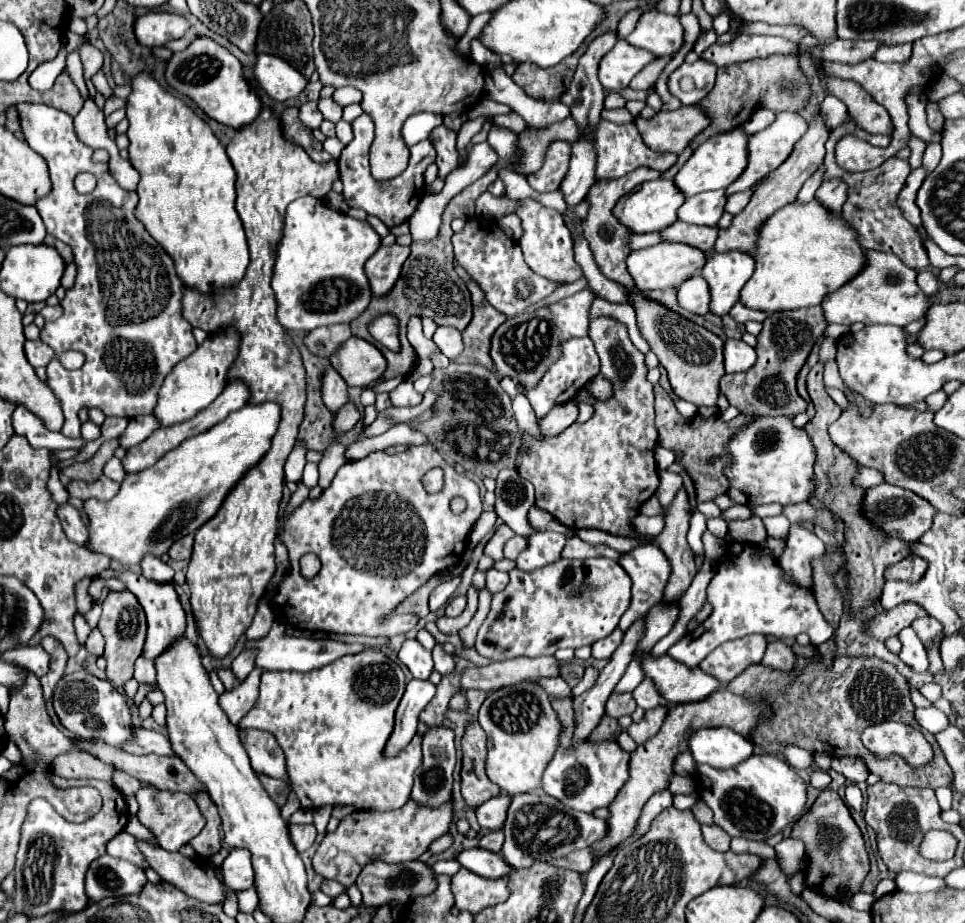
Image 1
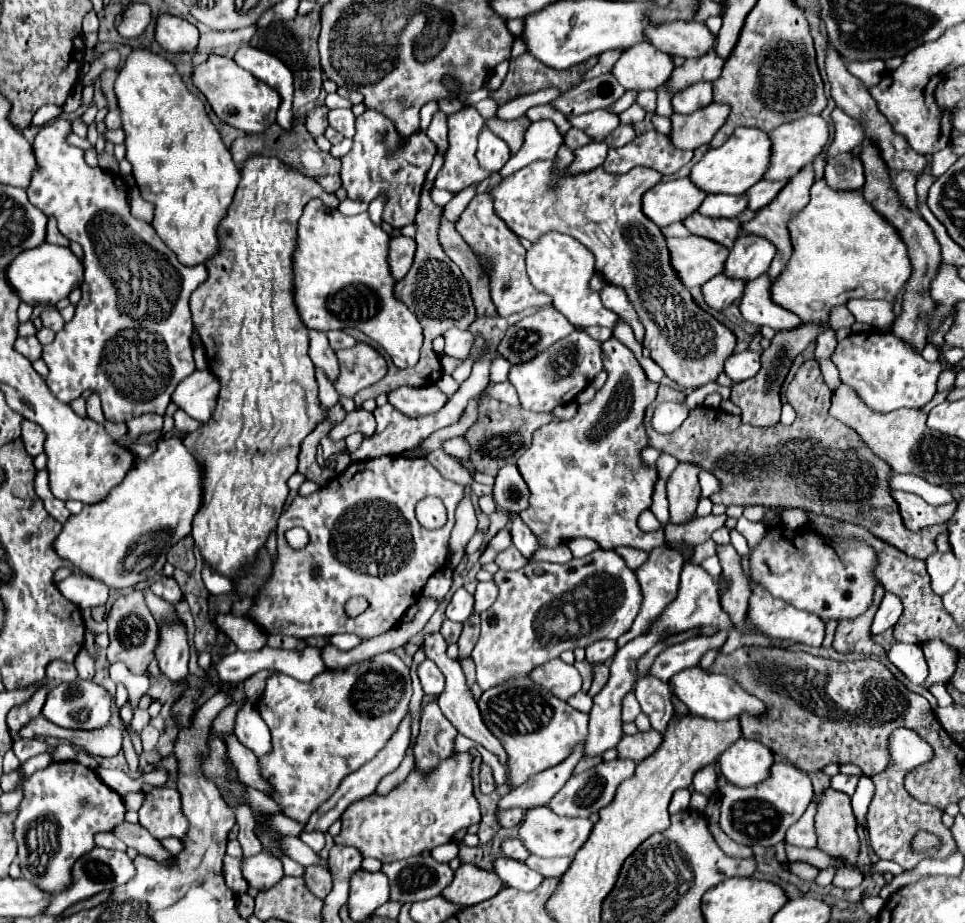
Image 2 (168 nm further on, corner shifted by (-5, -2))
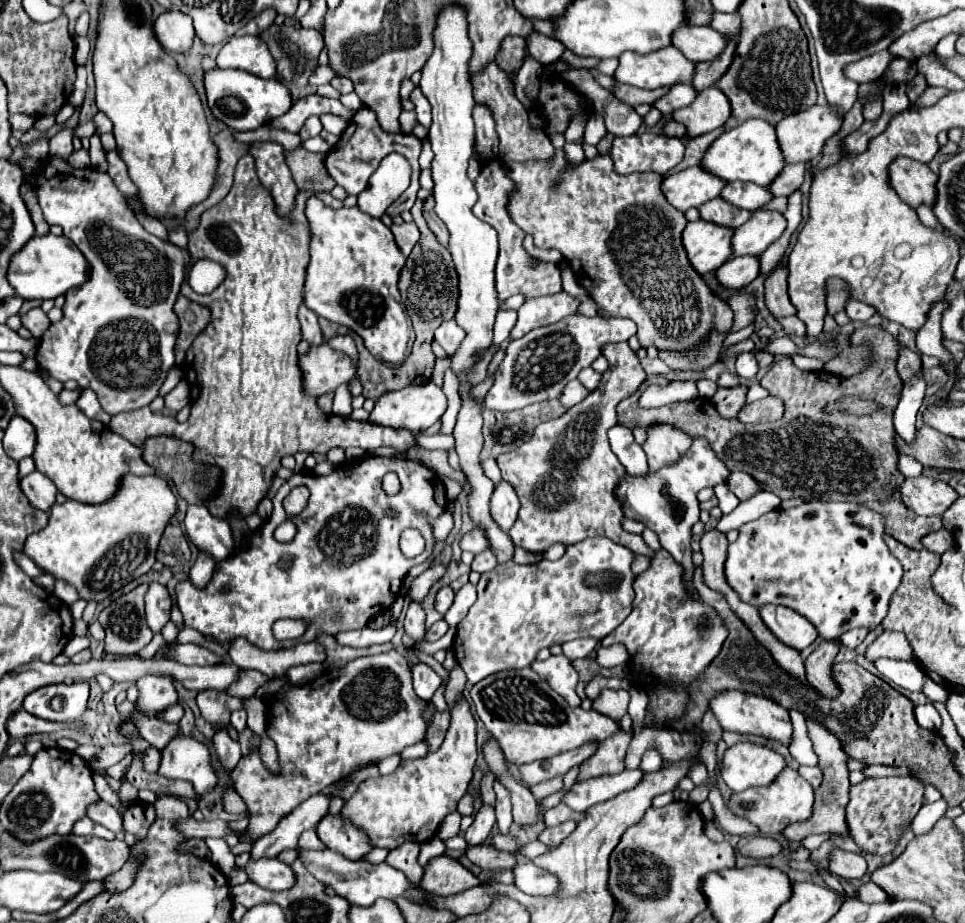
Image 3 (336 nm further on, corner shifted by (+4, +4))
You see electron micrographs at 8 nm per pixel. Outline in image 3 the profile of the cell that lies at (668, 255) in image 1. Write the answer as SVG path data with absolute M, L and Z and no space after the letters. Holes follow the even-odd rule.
M706 220L690 222L684 232L684 244L694 268L700 274L708 274L730 260L732 236L732 228L724 228Z

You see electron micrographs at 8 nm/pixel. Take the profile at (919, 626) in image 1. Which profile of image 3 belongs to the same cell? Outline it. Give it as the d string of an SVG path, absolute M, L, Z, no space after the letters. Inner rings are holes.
M930 678L926 680L926 688L924 688L924 694L932 700L932 702L942 702L942 704L946 704L946 700L948 700L948 692L940 686L940 684L936 684L936 682L932 682Z

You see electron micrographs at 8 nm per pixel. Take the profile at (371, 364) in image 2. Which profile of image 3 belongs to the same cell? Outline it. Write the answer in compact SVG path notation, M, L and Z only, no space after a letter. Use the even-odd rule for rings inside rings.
M328 344L310 346L304 356L298 356L298 366L304 390L316 398L326 392L334 392L356 374L350 358L338 350L332 350Z

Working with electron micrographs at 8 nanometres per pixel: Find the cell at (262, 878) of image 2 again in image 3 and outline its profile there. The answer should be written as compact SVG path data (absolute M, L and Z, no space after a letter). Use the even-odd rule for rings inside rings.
M276 858L270 860L250 860L250 868L246 868L246 874L252 882L258 882L266 890L288 890L296 882L296 874L292 868Z

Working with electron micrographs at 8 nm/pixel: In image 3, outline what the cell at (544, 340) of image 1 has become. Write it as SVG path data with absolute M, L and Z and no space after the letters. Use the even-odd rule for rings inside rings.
M558 292L552 296L540 296L540 298L528 298L518 308L518 322L516 322L510 338L514 340L538 326L554 324L554 322L562 320L564 316L574 314L578 310L578 306L580 306L580 300L572 298L566 292Z

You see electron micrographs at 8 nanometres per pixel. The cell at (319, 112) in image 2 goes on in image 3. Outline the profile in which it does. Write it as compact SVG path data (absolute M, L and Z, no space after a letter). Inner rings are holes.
M310 116L304 124L304 128L300 130L300 138L302 140L308 140L308 138L314 138L322 132L322 124L320 124L320 118L318 116Z

